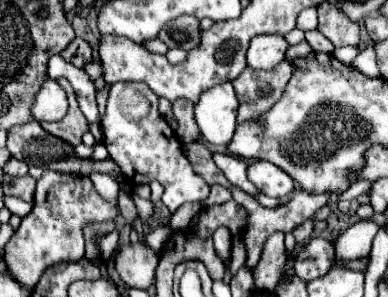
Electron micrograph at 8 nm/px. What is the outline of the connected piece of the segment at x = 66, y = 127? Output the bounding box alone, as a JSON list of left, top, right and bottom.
[41,78,89,146]

